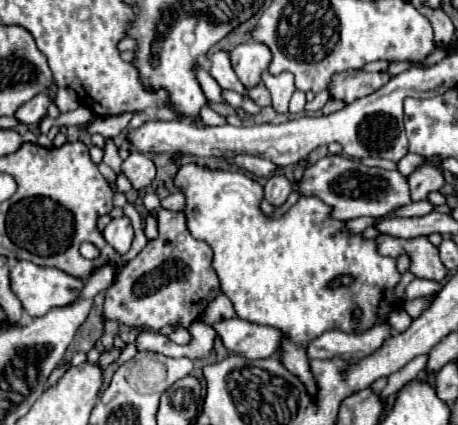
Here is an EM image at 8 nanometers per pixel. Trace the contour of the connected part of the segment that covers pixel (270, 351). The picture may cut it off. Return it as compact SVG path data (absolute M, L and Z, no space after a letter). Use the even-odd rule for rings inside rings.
M241 318L221 320L221 322L215 322L211 326L229 352L243 354L245 358L251 358L251 360L275 356L275 346L279 346L279 330L271 330L269 326L257 326L257 324L251 324L251 322L243 322Z

